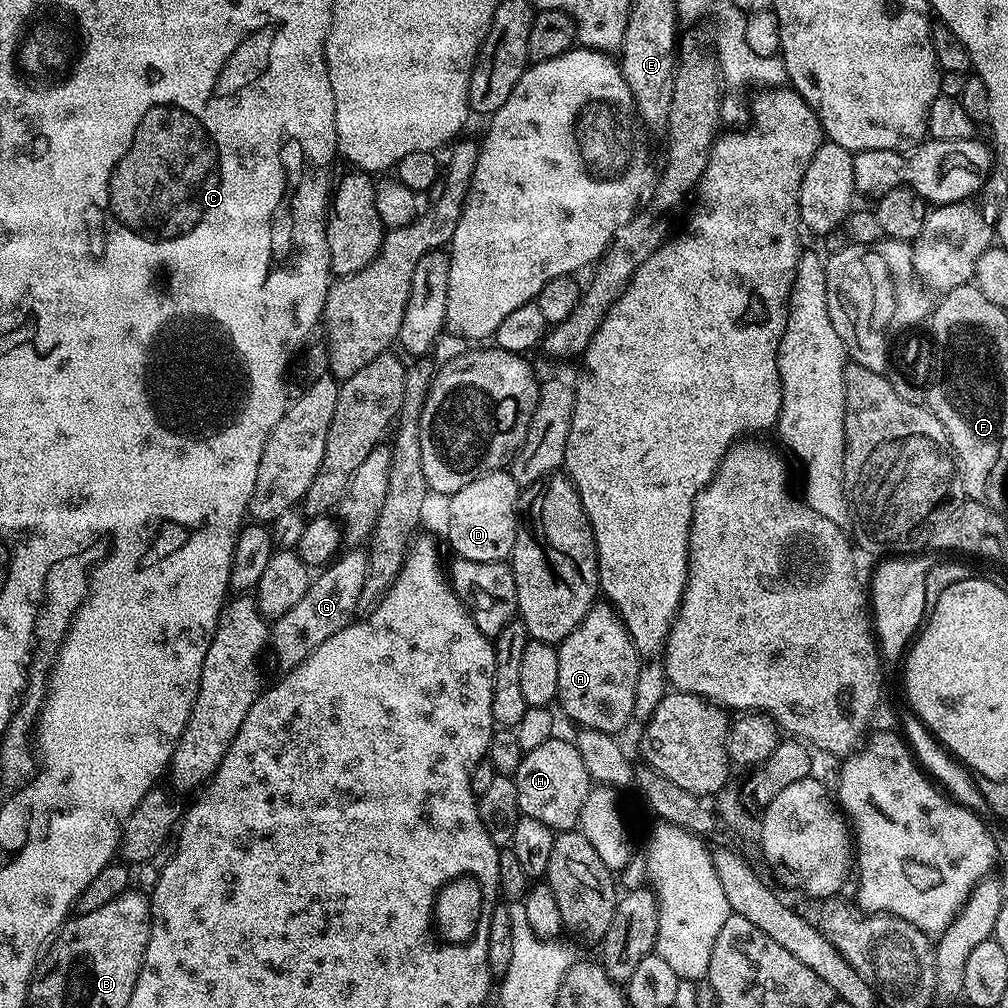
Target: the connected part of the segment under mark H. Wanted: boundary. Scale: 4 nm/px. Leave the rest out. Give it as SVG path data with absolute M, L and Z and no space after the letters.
M553 738L542 742L538 750L523 753L514 773L521 816L546 822L553 832L571 832L580 823L583 804L590 791L590 779L582 756L571 739Z

